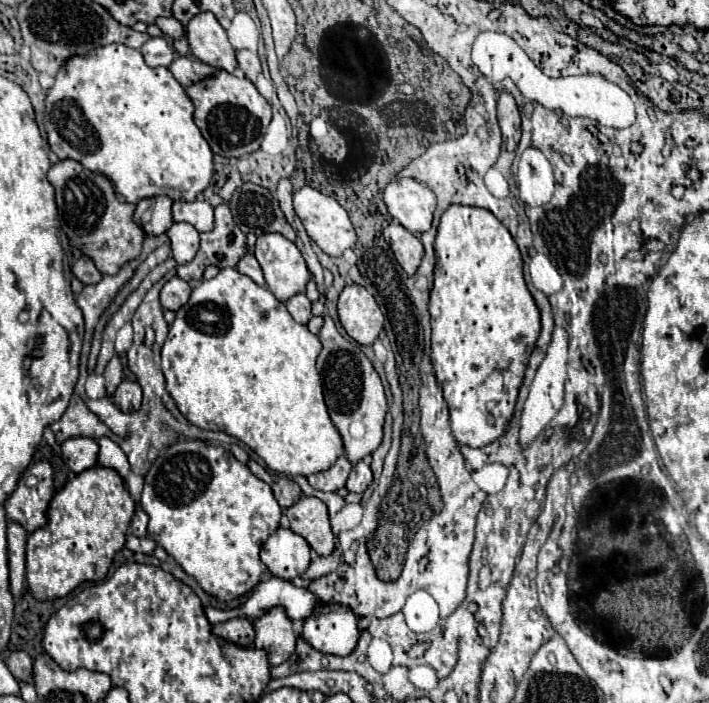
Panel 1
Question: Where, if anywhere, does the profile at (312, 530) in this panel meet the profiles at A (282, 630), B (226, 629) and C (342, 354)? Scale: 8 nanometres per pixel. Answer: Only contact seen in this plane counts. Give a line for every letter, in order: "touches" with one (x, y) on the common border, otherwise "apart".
A: apart
B: apart
C: apart

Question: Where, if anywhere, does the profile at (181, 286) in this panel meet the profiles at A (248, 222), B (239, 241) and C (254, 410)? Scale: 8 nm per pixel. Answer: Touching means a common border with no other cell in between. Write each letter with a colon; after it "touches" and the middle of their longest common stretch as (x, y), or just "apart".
A: apart
B: touches (182, 278)
C: touches (188, 299)

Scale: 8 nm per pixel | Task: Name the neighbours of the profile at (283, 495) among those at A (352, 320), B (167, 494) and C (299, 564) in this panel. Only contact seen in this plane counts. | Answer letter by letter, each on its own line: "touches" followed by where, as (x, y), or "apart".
A: apart
B: touches (266, 484)
C: apart

